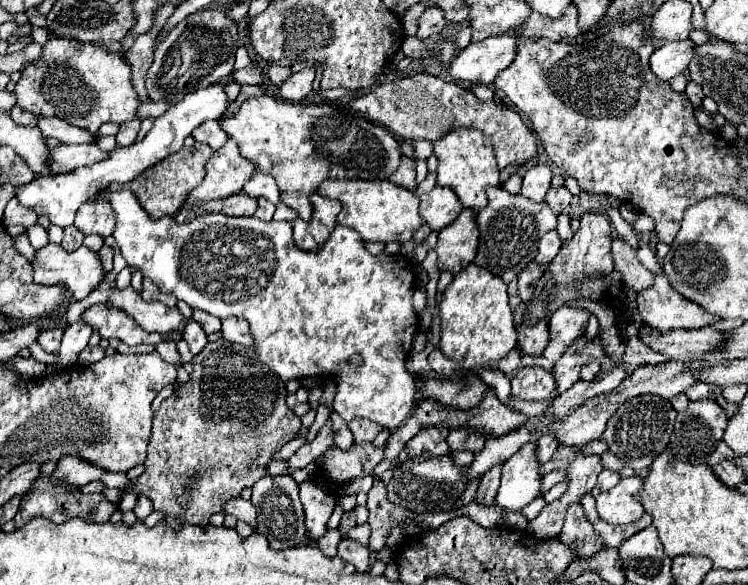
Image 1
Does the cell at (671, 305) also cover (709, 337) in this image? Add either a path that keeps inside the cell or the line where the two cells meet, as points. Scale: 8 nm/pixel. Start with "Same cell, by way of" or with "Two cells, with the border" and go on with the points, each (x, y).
Two cells, with the border (641, 324), (655, 327), (657, 330), (662, 330), (662, 333), (668, 333), (669, 330), (676, 329), (701, 329), (713, 325)

